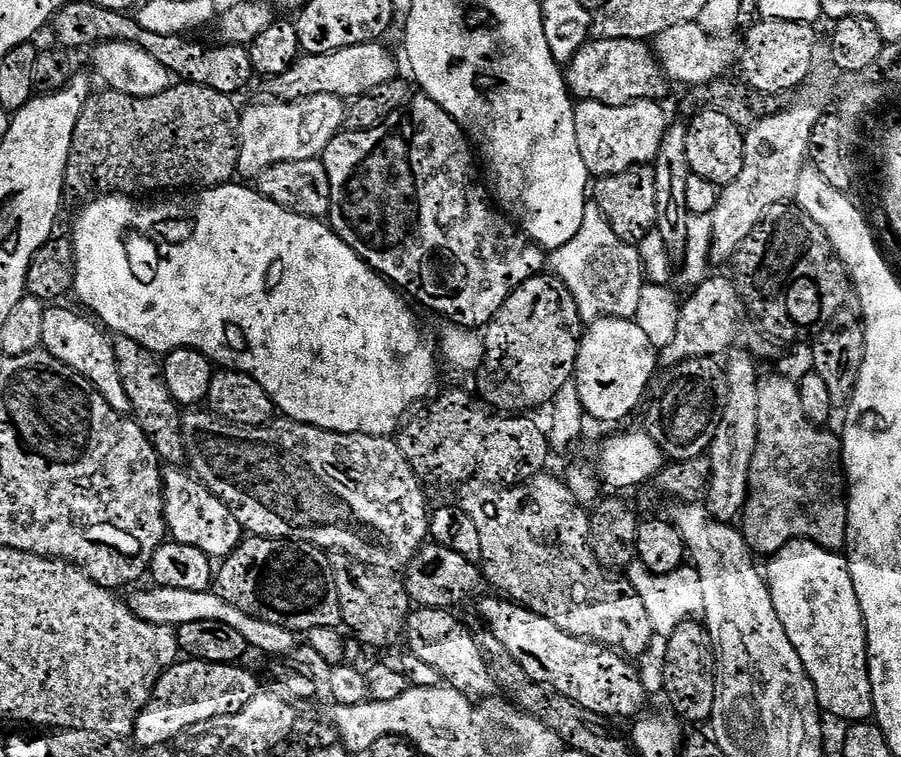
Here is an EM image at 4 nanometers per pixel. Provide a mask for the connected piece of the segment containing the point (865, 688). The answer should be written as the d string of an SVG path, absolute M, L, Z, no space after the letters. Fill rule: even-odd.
M792 540L786 546L782 546L777 552L771 553L768 564L768 572L766 568L766 579L768 589L770 590L770 598L774 602L774 610L778 610L778 618L782 622L782 626L786 630L786 634L794 638L796 649L798 650L798 658L802 658L802 666L808 671L808 677L812 680L813 686L816 688L816 695L820 697L820 706L825 713L828 712L832 716L837 716L840 720L848 720L847 722L864 722L872 716L872 687L870 686L870 678L868 677L868 639L866 638L866 630L864 629L864 619L862 618L862 610L858 606L858 594L854 594L854 582L852 575L848 569L847 559L839 551L824 548L821 544L816 544L813 540Z

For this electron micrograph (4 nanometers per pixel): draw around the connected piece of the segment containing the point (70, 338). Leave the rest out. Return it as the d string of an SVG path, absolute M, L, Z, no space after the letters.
M48 306L44 310L41 338L43 351L58 358L58 362L70 366L70 370L86 377L100 391L102 398L106 398L106 402L111 408L125 414L131 413L130 398L126 398L126 390L122 390L116 349L109 333L95 319L89 318L87 315L79 316L78 313L71 312L68 308L56 307L60 306Z

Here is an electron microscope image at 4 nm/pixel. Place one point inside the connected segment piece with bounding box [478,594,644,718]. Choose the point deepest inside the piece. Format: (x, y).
(605, 681)

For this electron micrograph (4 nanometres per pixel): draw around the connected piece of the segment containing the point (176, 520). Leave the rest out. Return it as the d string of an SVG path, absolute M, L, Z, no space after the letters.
M172 466L163 473L164 477L164 522L166 532L173 541L196 547L202 554L217 558L228 558L240 544L242 529L238 518L230 514L226 502L222 502L195 476L183 467Z

